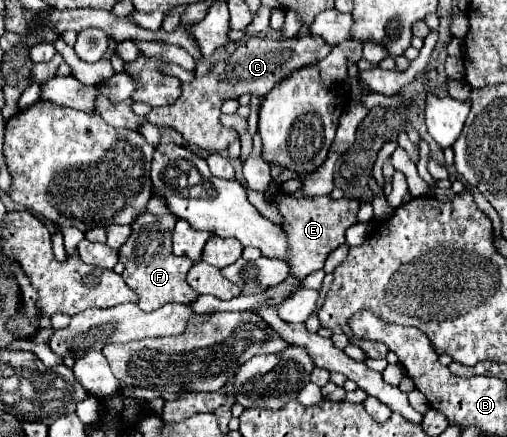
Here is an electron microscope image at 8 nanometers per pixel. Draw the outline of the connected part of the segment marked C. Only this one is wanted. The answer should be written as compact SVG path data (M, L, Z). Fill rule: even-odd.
M250 37L248 41L240 43L232 55L230 61L218 61L212 65L212 69L206 75L194 75L190 83L182 83L182 95L166 107L154 107L146 117L138 117L132 111L134 101L126 99L122 103L112 103L106 95L98 93L96 97L96 111L102 115L102 119L112 127L132 129L138 131L144 121L156 125L156 127L168 127L178 131L192 149L200 149L206 153L224 153L226 147L236 141L240 135L236 129L224 127L220 123L220 107L228 99L238 99L242 93L250 95L266 95L270 89L274 89L280 81L288 79L294 71L302 67L310 67L324 59L330 53L330 45L324 41L318 41L318 37L294 37L284 41L268 41L262 37Z

